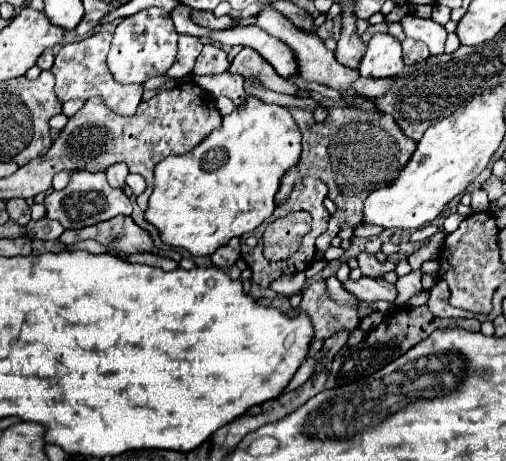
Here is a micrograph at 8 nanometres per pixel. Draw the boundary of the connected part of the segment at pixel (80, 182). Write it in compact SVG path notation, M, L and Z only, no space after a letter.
M88 170L72 172L68 186L60 192L54 190L52 194L48 194L44 200L44 206L46 206L46 218L58 220L64 228L84 228L84 226L92 226L92 224L110 220L118 214L126 214L126 216L132 214L130 198L120 188L108 186L104 172L92 174Z

